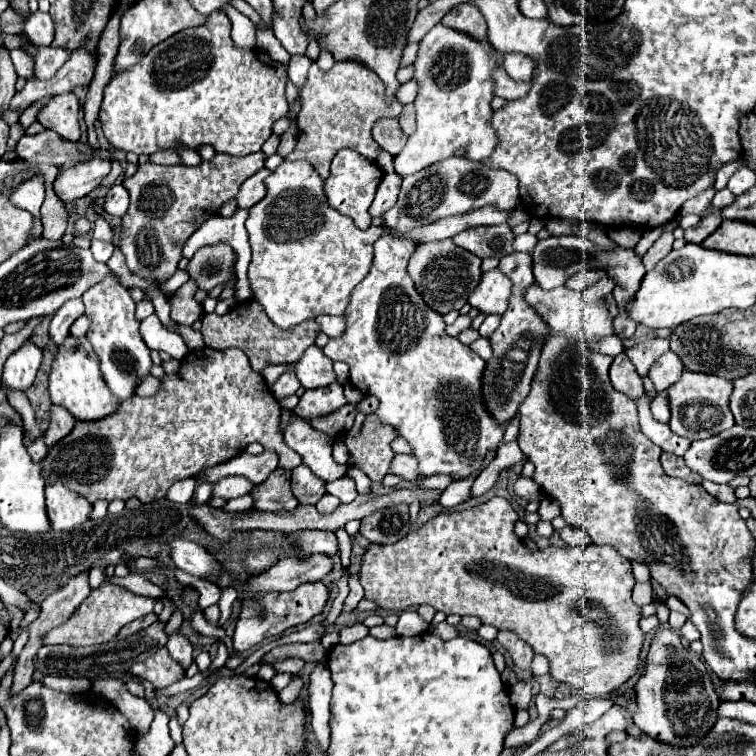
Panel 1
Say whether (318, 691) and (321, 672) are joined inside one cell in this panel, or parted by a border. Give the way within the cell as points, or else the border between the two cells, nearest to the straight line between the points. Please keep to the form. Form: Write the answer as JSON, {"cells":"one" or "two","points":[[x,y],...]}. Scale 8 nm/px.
{"cells":"one","points":[[318,681]]}

